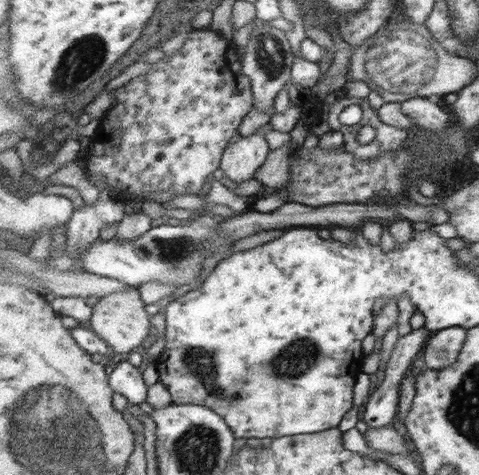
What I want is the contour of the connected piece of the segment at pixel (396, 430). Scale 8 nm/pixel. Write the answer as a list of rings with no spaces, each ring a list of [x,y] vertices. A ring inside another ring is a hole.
[[[397,425],[387,427],[371,427],[365,432],[365,441],[373,449],[389,454],[415,455],[415,446],[407,431]]]

